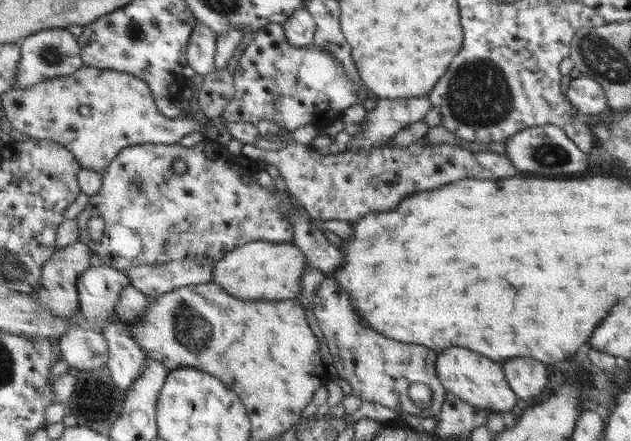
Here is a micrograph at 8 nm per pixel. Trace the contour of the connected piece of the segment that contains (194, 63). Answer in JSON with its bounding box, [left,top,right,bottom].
[188,22,217,75]

